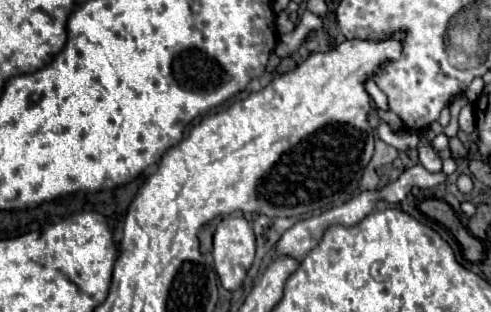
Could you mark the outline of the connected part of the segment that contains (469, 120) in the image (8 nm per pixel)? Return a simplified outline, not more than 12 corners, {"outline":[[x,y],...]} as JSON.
{"outline":[[466,104],[460,112],[460,130],[474,132],[474,112]]}

